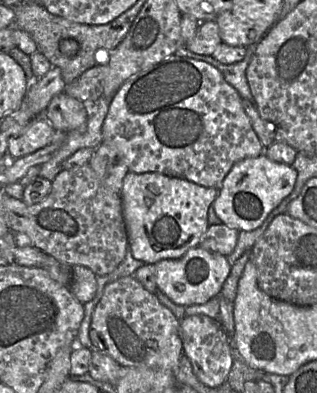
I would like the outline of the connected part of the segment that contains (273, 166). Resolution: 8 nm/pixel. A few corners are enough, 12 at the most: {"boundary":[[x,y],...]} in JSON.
{"boundary":[[264,153],[236,162],[214,201],[222,223],[259,227],[297,171]]}

